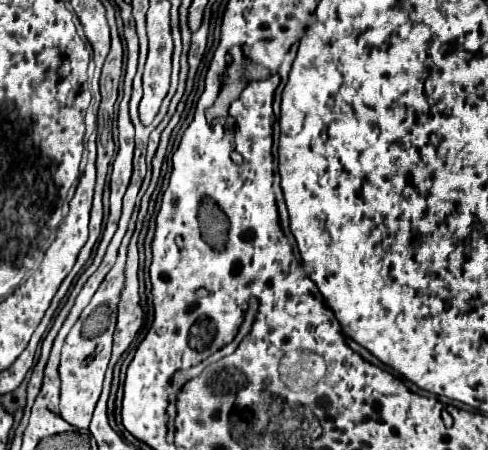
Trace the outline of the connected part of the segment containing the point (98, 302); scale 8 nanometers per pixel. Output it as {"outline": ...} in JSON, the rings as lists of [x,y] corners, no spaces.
{"outline":[[[132,218],[130,228],[122,240],[122,246],[118,250],[118,260],[114,264],[114,268],[108,272],[108,276],[104,278],[104,282],[100,284],[100,288],[96,290],[96,294],[92,296],[90,304],[84,308],[84,312],[80,314],[78,322],[72,326],[64,348],[62,348],[62,360],[60,360],[60,380],[62,380],[62,388],[60,388],[60,416],[80,428],[86,430],[90,426],[90,418],[94,412],[94,406],[100,398],[102,392],[102,382],[104,382],[104,374],[108,368],[108,360],[110,360],[110,348],[112,348],[112,334],[114,334],[114,326],[116,326],[116,316],[118,316],[118,302],[120,302],[120,294],[124,290],[124,268],[126,268],[126,254],[128,254],[128,244],[130,238],[134,234],[134,224],[136,218]]]}

